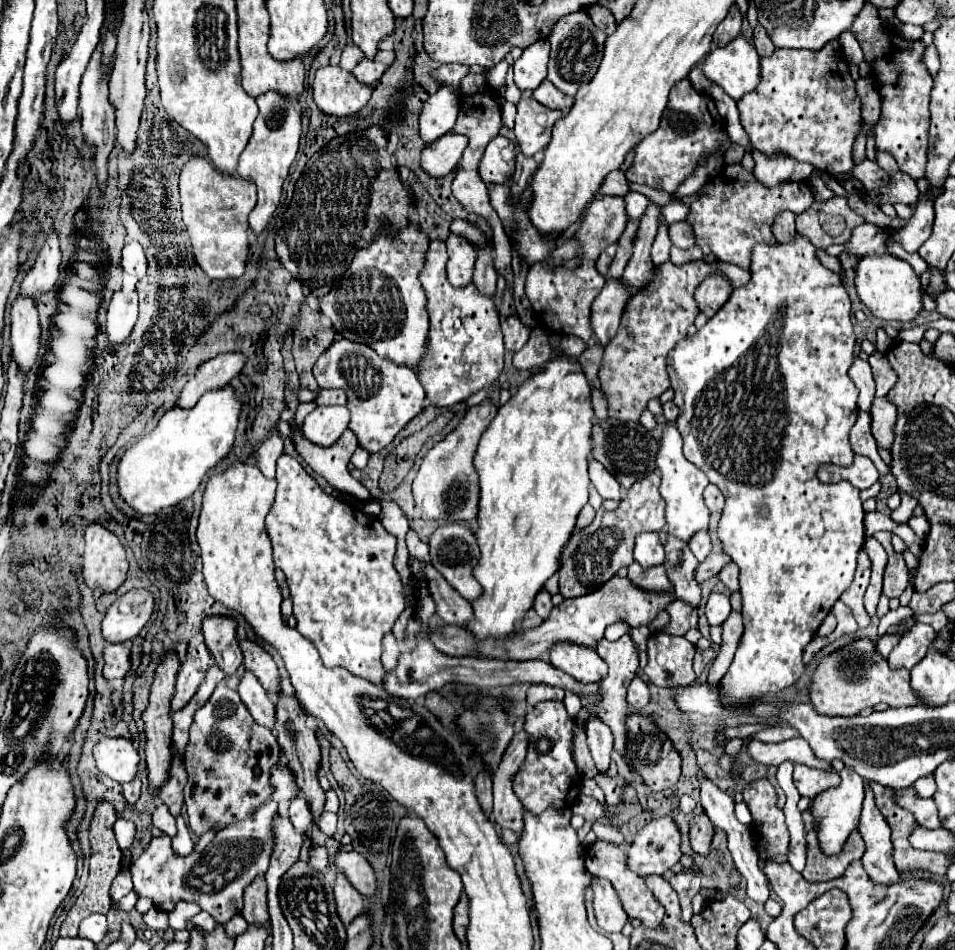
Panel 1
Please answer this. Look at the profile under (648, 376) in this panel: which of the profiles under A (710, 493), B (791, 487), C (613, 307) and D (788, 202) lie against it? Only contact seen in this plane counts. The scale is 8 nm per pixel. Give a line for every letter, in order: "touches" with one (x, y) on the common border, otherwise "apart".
A: apart
B: touches (666, 360)
C: touches (619, 323)
D: touches (735, 264)

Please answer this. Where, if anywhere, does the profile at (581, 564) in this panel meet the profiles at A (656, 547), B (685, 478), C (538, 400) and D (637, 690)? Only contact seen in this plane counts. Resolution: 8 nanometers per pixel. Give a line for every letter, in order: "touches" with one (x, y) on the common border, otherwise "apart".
A: touches (636, 537)
B: touches (662, 498)
C: touches (562, 551)
D: apart

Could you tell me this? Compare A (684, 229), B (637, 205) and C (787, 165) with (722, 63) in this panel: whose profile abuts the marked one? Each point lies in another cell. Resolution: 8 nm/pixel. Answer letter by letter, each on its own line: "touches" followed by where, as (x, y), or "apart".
A: apart
B: apart
C: apart

